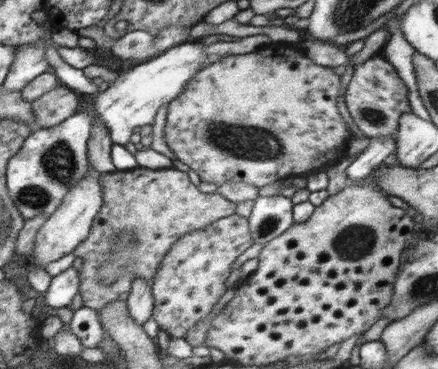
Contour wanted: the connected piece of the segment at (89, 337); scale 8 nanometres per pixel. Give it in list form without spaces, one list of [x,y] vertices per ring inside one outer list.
[[[82,306],[72,312],[69,331],[72,331],[86,348],[95,348],[103,339],[103,328],[94,309]]]

